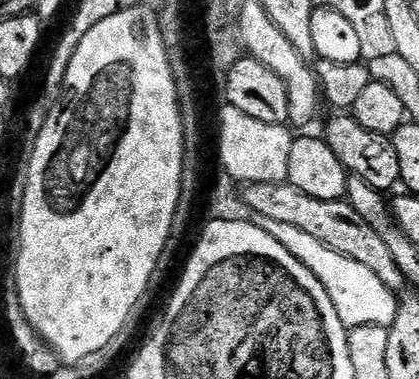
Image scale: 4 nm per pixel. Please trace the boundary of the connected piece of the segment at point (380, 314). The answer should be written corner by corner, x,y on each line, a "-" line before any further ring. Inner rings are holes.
256,217
256,225
263,229
263,233
271,233
291,257
303,261
315,277
327,289
327,297
331,297
331,305
335,305
335,313
339,313
339,321
348,329
359,325
379,325
388,327
395,321
397,316
398,296
371,273
371,269
366,269
359,265
359,261
351,261
351,257
343,257
343,253
335,253
335,249
327,249
323,241
315,241
308,233
303,233
303,229
295,229
291,225
283,225
280,221
271,221
271,217

